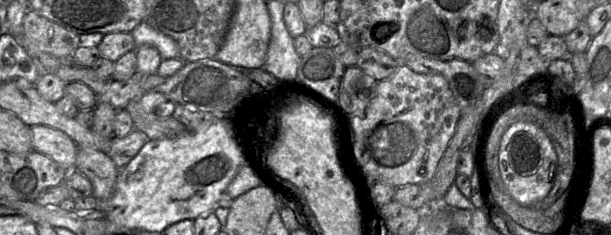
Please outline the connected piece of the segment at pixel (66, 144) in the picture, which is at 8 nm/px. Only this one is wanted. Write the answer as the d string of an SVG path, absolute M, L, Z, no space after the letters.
M45 125L30 128L33 150L50 157L69 172L75 168L79 147L68 135Z

